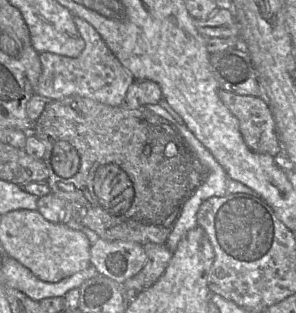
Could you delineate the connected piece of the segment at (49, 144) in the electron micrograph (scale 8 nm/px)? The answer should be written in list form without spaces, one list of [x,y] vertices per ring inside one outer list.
[[[69,96],[51,100],[33,124],[33,133],[44,143],[45,154],[43,161],[48,169],[47,185],[50,193],[60,198],[66,206],[68,217],[74,218],[80,224],[94,231],[101,239],[108,241],[133,241],[142,244],[164,244],[180,214],[184,202],[196,191],[207,177],[207,168],[200,162],[197,155],[180,133],[181,124],[173,124],[154,114],[146,107],[130,109],[122,106],[110,106],[89,98]]]

